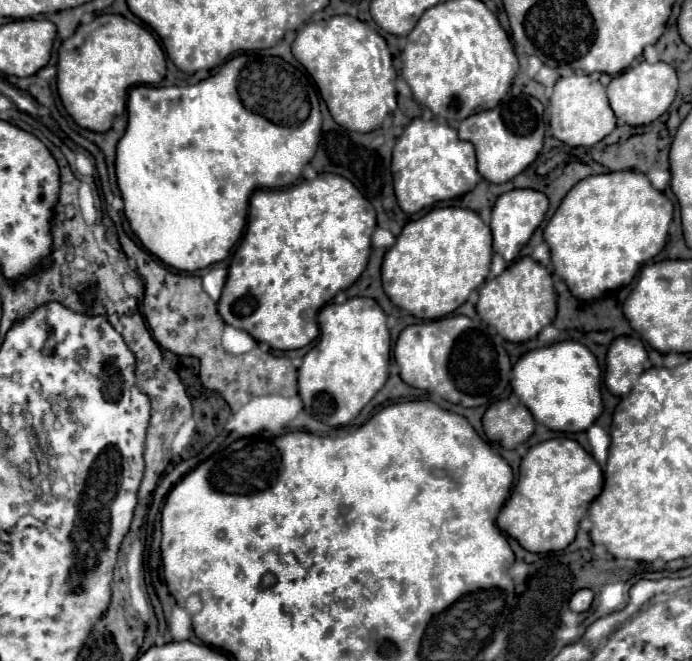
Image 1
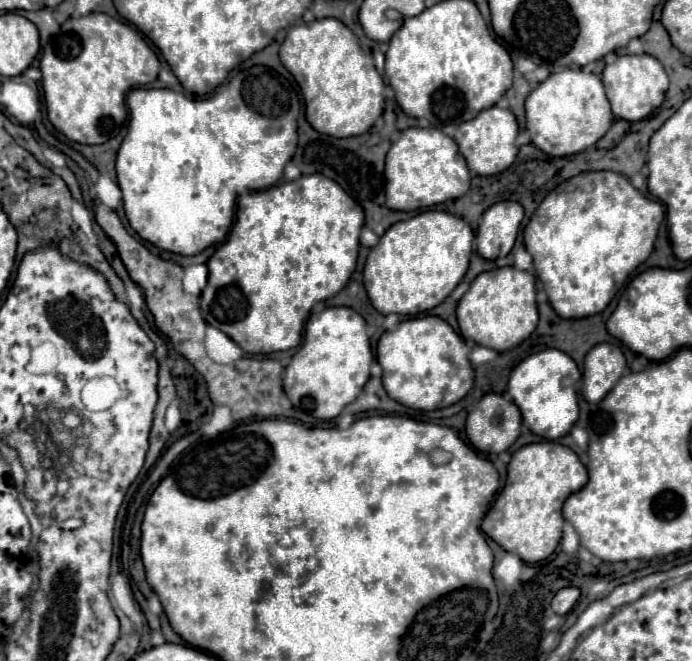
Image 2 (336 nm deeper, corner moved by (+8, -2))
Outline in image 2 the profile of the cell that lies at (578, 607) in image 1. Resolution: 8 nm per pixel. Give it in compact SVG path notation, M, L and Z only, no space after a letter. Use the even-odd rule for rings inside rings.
M563 588L555 594L555 598L551 602L551 608L557 614L567 614L575 606L575 602L579 600L579 594L581 594L579 588Z

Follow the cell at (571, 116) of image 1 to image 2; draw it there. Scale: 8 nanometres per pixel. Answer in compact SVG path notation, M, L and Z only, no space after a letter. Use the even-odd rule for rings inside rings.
M565 68L559 74L551 74L541 82L525 100L527 110L527 132L533 138L533 144L547 152L549 156L571 156L581 150L587 150L613 124L613 114L601 78L587 74L581 68Z

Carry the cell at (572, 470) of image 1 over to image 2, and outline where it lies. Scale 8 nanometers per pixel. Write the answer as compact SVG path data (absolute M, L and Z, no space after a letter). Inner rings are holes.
M559 442L527 444L513 452L507 482L491 510L483 518L481 530L495 540L503 550L521 556L521 560L535 564L553 554L563 530L563 502L569 494L587 484L587 470L577 454Z

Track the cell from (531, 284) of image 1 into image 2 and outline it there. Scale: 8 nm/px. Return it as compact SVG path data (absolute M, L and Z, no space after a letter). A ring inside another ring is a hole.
M515 266L481 272L471 282L471 288L465 292L465 296L459 300L457 320L463 338L485 348L505 352L521 344L525 338L531 336L539 320L535 302L535 276Z

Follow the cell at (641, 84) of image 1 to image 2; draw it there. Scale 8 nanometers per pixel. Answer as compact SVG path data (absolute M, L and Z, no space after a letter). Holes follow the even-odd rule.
M649 54L619 56L619 60L615 64L605 66L603 86L605 86L605 94L607 94L607 100L611 104L613 114L621 120L637 122L661 106L661 102L665 98L665 90L669 88L669 78L661 66L661 62Z

